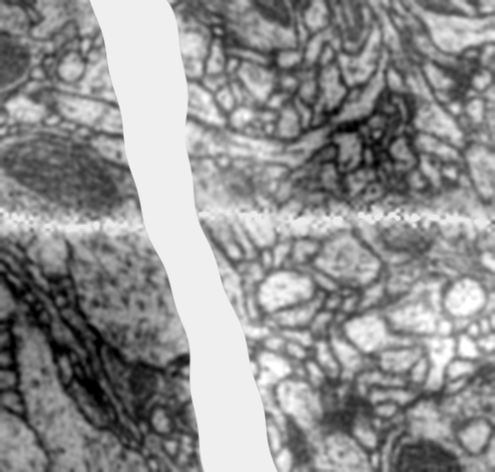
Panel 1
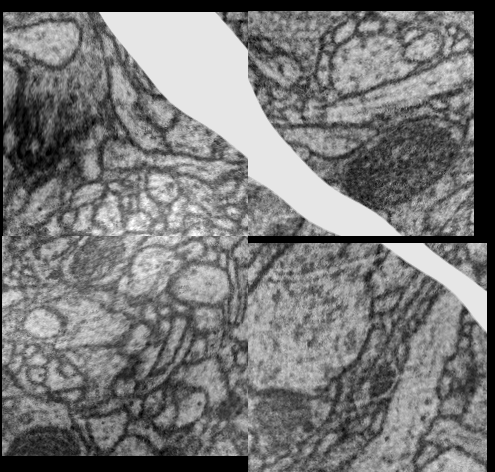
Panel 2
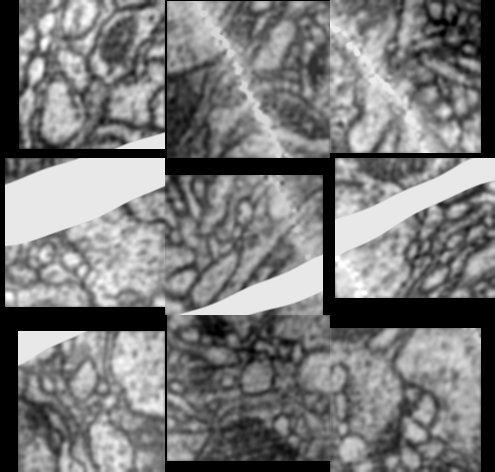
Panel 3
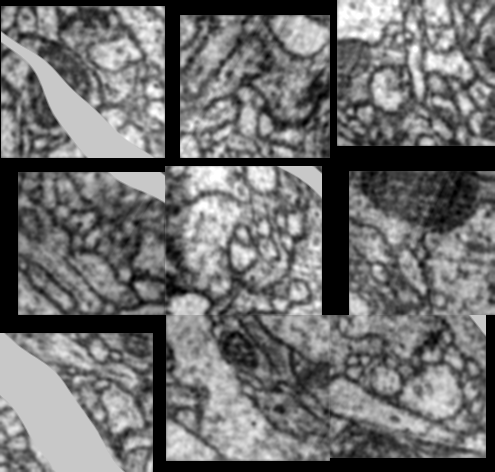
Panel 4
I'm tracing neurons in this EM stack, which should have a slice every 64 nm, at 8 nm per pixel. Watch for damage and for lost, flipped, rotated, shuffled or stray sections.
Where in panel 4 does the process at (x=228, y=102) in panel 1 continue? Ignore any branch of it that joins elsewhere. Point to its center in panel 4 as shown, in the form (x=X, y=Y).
(x=477, y=443)

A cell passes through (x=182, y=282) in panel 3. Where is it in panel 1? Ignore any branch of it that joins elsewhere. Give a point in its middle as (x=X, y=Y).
(x=302, y=253)

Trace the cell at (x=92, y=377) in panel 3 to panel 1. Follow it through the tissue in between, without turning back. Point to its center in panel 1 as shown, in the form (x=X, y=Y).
(x=296, y=318)

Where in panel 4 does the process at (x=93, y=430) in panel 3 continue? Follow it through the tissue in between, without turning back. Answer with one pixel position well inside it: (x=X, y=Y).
(x=390, y=87)

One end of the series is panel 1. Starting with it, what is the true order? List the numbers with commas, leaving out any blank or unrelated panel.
1, 2, 4, 3

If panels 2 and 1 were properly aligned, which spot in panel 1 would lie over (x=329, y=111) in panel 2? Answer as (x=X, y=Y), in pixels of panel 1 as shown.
(x=204, y=102)

